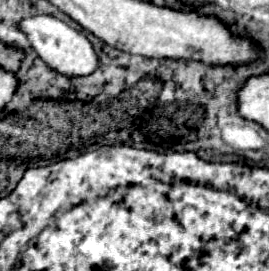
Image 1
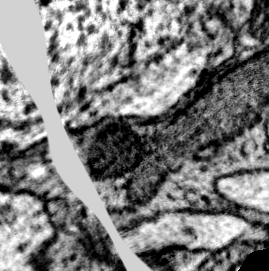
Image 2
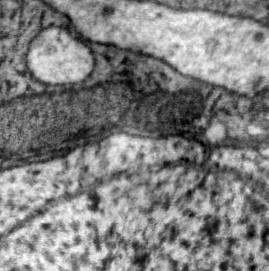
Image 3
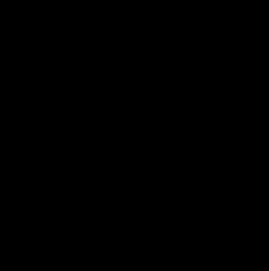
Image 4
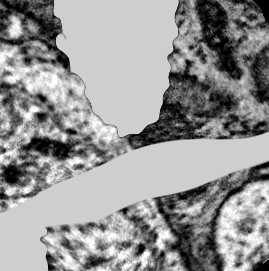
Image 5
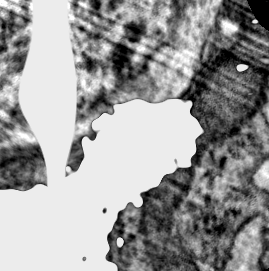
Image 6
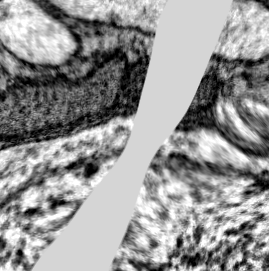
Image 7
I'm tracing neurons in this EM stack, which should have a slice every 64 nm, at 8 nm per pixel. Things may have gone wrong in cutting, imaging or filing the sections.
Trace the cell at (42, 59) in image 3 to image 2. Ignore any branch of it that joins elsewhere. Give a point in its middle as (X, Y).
(264, 191)

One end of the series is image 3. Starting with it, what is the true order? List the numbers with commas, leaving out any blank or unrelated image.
3, 7, 1, 2, 5, 6

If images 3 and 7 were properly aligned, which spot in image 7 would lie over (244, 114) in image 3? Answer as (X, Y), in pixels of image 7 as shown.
(260, 90)

